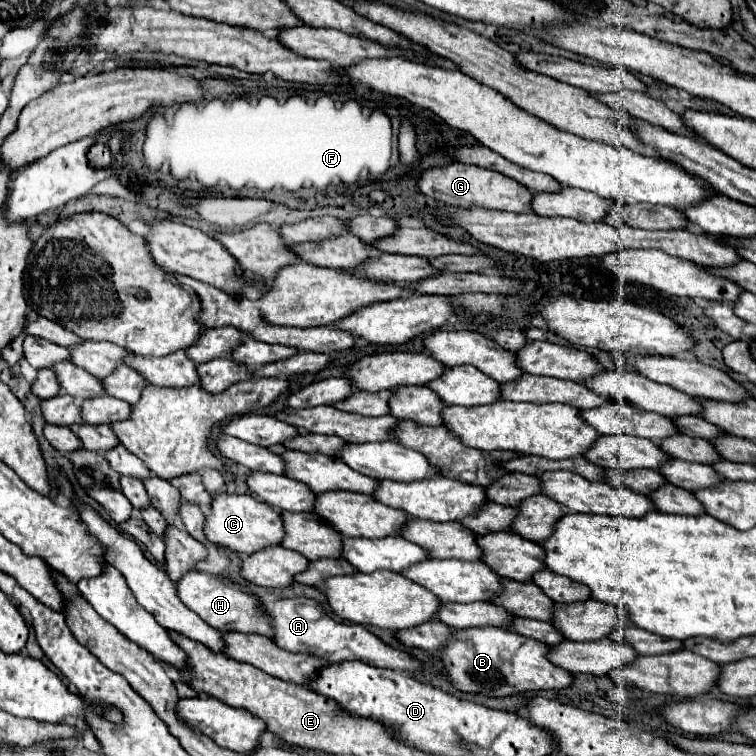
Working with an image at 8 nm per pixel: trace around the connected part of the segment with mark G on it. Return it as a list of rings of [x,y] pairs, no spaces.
[[[450,163],[444,167],[432,167],[422,171],[418,179],[420,193],[436,199],[440,205],[448,207],[486,207],[486,209],[498,209],[498,211],[514,211],[514,213],[530,213],[530,197],[532,193],[516,183],[514,179],[508,179],[500,173],[462,165],[462,163]]]

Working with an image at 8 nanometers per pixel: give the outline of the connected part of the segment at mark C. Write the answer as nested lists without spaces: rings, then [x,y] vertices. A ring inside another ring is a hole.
[[[218,493],[212,495],[212,509],[204,521],[204,535],[216,547],[226,547],[240,555],[250,555],[254,549],[262,549],[266,545],[278,545],[282,541],[282,521],[276,509],[270,505],[262,505],[262,501],[250,495],[228,495]]]

